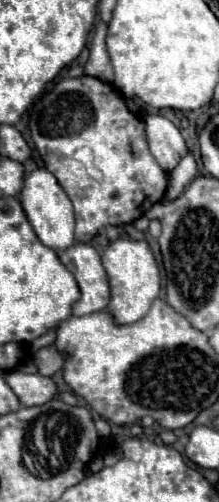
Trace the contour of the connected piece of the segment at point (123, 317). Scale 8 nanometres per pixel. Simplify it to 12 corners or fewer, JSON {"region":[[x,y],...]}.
{"region":[[117,238],[103,250],[109,312],[133,324],[161,290],[147,240]]}

